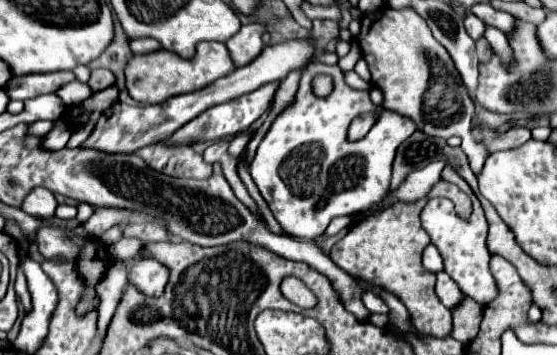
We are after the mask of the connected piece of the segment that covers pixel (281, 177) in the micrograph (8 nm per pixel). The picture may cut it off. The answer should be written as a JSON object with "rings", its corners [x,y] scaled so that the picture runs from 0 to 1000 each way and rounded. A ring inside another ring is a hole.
{"rings":[[[560,172],[542,200],[528,290],[488,346],[449,459],[452,504],[517,662],[553,679],[567,673],[585,651],[600,611],[625,606],[621,594],[664,594],[689,566],[700,538],[711,420],[747,369],[747,352],[732,330],[686,313],[661,380],[628,403],[621,392],[628,341],[639,324],[671,307],[679,301],[664,285],[661,256],[625,245],[607,183],[592,189]],[[571,206],[589,206],[600,223],[600,251],[582,279],[567,273],[557,245],[560,217]]]}

